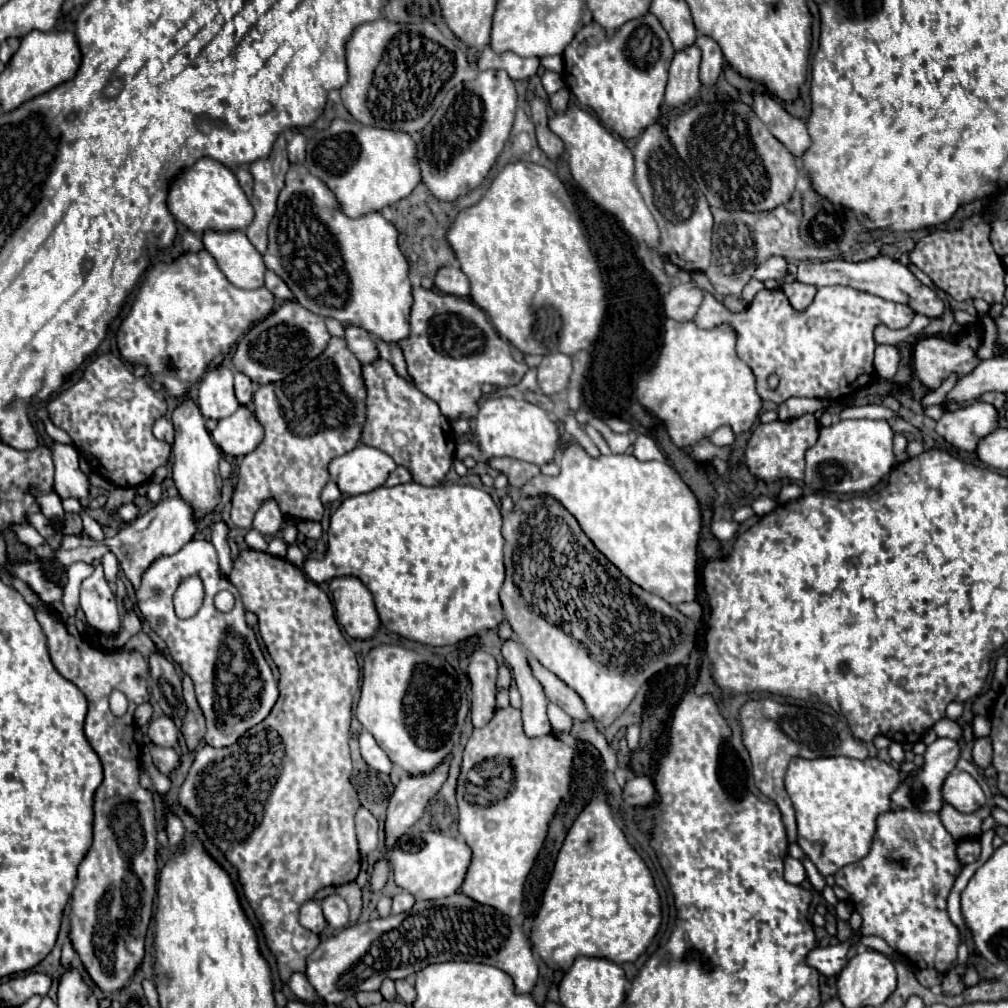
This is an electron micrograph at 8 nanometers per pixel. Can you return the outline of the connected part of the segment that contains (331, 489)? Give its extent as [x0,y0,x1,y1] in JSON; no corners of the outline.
[321,482,341,504]

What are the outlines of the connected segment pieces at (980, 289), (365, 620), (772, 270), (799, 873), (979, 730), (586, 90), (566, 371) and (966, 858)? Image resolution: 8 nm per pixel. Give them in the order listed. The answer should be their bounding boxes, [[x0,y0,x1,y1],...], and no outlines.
[[909,214,1005,304],[329,576,379,640],[753,256,787,280],[785,856,805,884],[973,716,991,738],[563,14,675,140],[537,352,571,396],[957,838,981,864]]

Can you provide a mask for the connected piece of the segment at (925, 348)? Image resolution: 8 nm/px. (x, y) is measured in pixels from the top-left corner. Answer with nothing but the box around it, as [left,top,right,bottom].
[913,326,981,390]

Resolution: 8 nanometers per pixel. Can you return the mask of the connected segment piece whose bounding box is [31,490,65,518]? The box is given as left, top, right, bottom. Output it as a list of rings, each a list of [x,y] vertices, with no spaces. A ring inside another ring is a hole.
[[[31,490],[35,496],[37,496],[37,502],[41,506],[41,512],[47,516],[47,518],[63,518],[63,506],[61,506],[61,498],[55,494],[55,492],[49,492],[49,494],[41,494],[37,490]]]

